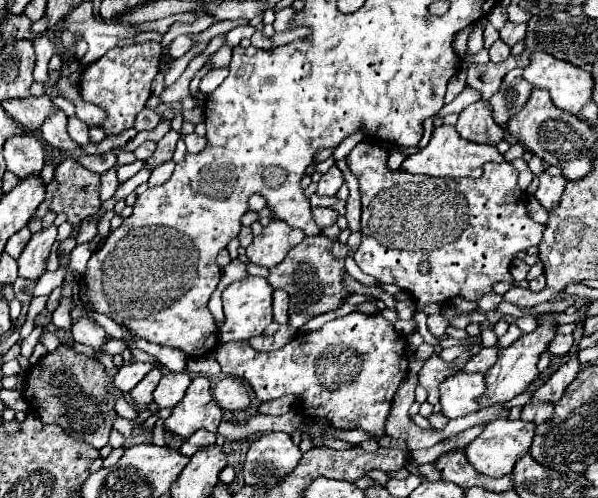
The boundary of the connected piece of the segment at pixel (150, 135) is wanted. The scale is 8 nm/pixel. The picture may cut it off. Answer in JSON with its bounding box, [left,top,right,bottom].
[118,120,171,152]

